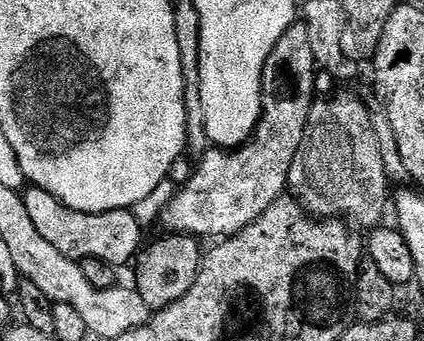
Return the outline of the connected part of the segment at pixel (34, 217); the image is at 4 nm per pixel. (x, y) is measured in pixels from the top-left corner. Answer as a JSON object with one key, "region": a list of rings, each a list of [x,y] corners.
{"region":[[[34,186],[28,187],[21,197],[37,234],[70,260],[100,260],[103,264],[130,265],[144,247],[143,228],[134,211],[118,208],[112,212],[78,212],[59,203],[53,194]]]}

